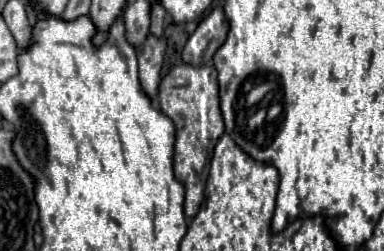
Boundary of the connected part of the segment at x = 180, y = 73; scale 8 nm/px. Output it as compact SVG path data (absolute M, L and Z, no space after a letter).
M176 65L162 79L158 89L158 105L160 111L172 119L176 127L176 143L174 143L174 177L186 189L184 213L186 217L194 217L204 201L204 185L200 183L200 173L210 159L210 149L216 147L220 135L224 133L224 123L220 115L218 101L218 81L216 69L210 65L192 67L192 65Z

